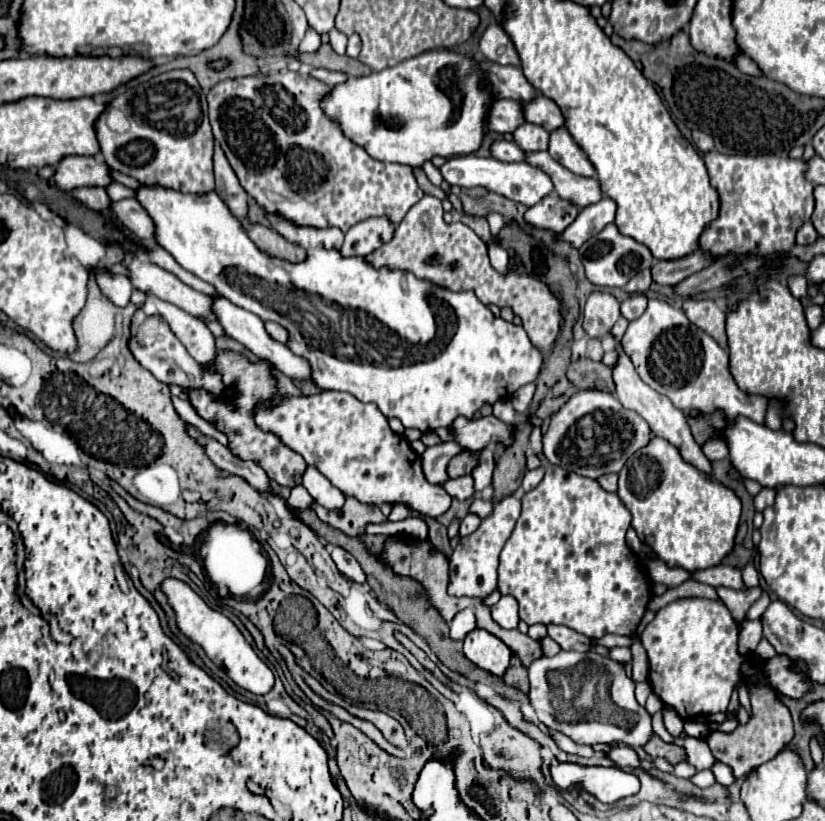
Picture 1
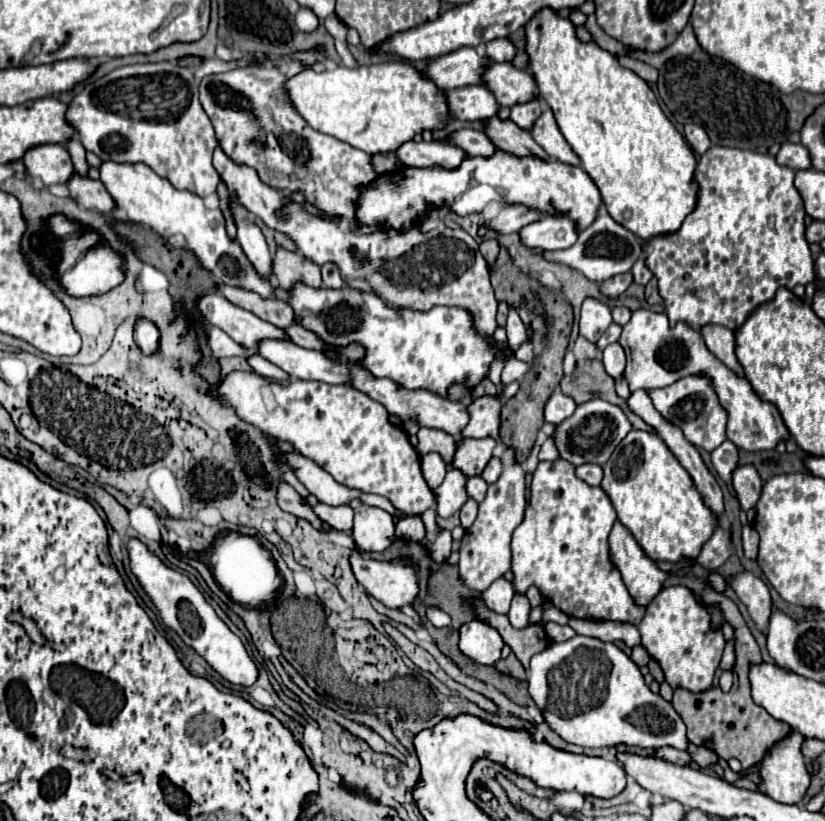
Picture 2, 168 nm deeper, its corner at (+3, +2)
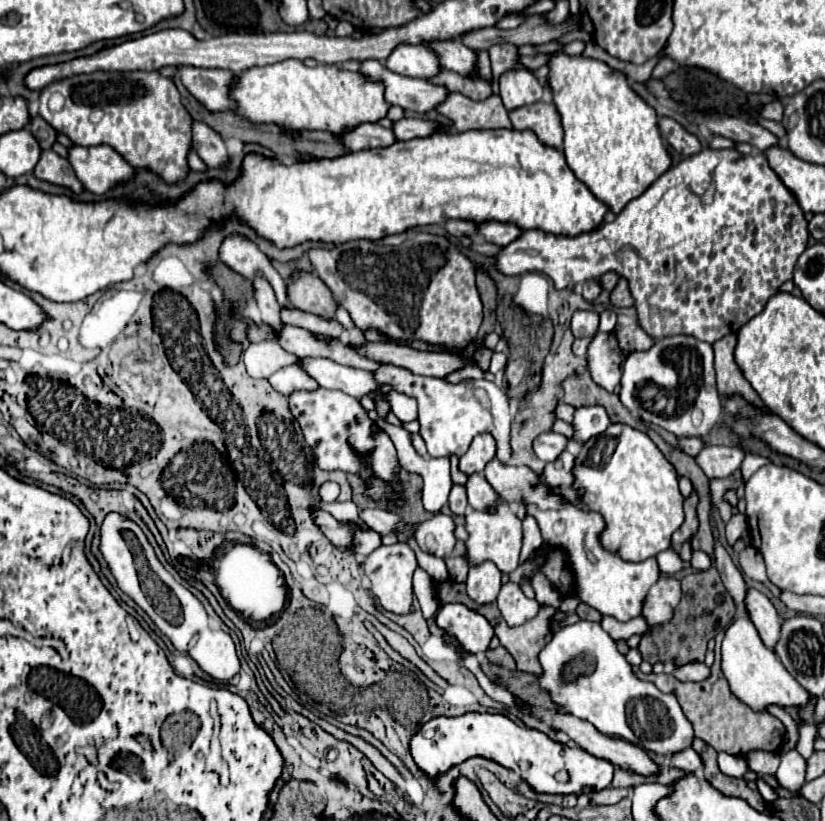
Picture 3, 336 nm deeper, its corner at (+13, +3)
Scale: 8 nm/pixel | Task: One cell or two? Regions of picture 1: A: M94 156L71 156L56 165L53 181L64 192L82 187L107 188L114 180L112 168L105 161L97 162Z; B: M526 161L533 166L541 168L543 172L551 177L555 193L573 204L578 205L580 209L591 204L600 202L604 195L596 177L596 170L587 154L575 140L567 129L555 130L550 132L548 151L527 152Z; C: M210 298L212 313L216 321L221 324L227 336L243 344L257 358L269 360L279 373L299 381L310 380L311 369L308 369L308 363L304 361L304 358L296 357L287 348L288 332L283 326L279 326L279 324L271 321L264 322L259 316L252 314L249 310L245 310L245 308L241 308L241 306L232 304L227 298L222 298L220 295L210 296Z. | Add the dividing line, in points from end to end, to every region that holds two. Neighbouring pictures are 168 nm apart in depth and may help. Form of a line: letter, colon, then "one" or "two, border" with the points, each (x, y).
A: one
B: two, border (548, 151), (555, 160), (574, 173), (595, 177)
C: two, border (264, 322), (264, 329), (277, 341), (285, 343)

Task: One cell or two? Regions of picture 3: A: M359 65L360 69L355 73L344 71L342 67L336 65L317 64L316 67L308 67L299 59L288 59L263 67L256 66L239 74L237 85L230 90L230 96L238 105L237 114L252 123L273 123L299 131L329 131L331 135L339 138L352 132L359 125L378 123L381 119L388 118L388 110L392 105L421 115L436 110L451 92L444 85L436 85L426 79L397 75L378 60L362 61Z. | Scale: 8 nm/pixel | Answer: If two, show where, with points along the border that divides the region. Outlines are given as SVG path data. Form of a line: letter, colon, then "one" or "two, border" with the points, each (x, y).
A: two, border (359, 72), (372, 80), (379, 80), (382, 83), (384, 87), (383, 97), (390, 106)

